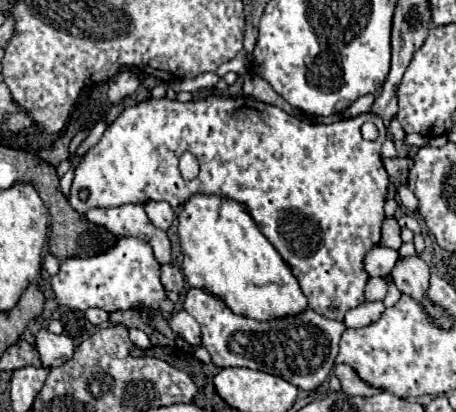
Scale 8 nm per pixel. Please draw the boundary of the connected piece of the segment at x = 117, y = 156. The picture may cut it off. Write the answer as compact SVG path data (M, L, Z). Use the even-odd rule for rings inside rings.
M212 95L212 97L206 97L206 99L198 99L198 101L188 101L188 103L180 103L180 101L172 101L172 99L148 99L148 101L142 101L134 107L126 107L122 111L122 115L106 129L104 137L98 141L96 147L92 147L82 163L78 165L76 169L76 175L74 175L74 183L72 183L72 189L68 193L68 203L80 213L80 215L86 215L90 209L96 209L96 207L120 207L120 205L126 205L126 203L136 203L136 205L144 205L148 201L166 201L170 203L172 207L180 207L186 203L186 199L190 199L192 195L196 193L206 193L206 195L220 195L220 197L230 197L238 203L244 203L246 211L250 213L250 217L254 219L254 223L258 225L258 229L266 235L266 239L276 247L276 251L282 255L282 259L290 265L294 277L298 279L304 295L308 297L308 307L328 319L334 319L334 321L342 321L344 319L344 313L348 309L354 309L354 307L360 307L364 303L364 285L368 281L368 273L364 269L364 257L370 249L374 249L378 243L380 243L380 227L384 223L384 201L386 201L386 191L388 191L388 173L382 165L382 157L380 157L380 147L382 143L386 141L386 127L382 123L382 119L374 113L362 113L358 117L352 117L352 119L340 119L340 121L334 121L326 127L314 127L314 123L306 123L294 115L288 115L286 111L278 109L278 107L272 107L268 103L262 103L262 101L256 101L252 97L246 97L246 95L240 95L240 97L220 97L220 95ZM366 121L372 121L376 123L376 127L380 129L380 137L376 141L366 141L362 139L360 135L360 127L362 123ZM190 151L192 155L196 155L198 163L200 163L200 173L196 179L192 181L184 181L180 177L180 171L178 171L178 159L182 153ZM86 187L90 189L90 197L88 201L80 201L78 199L78 191Z

